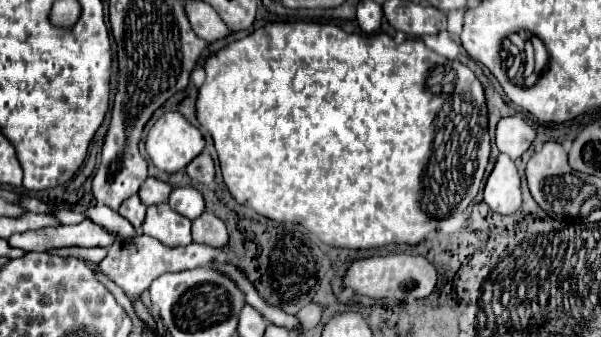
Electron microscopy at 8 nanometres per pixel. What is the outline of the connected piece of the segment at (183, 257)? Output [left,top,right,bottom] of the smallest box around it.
[95,234,221,302]

